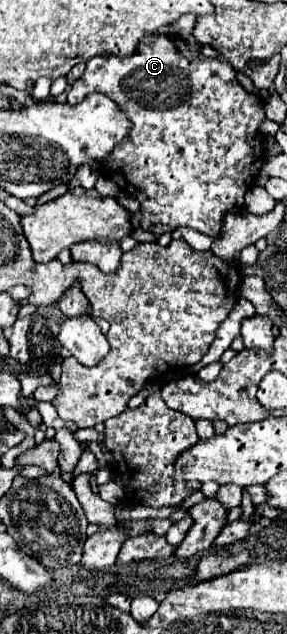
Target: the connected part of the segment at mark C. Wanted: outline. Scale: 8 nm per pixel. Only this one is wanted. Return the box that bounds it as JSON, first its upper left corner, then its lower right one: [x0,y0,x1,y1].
[67,36,267,236]

